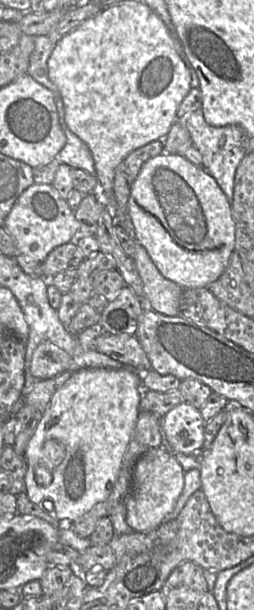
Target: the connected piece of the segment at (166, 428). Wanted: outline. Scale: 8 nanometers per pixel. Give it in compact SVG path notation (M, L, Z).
M182 402L161 418L161 428L176 452L193 454L203 448L204 421L200 409Z

